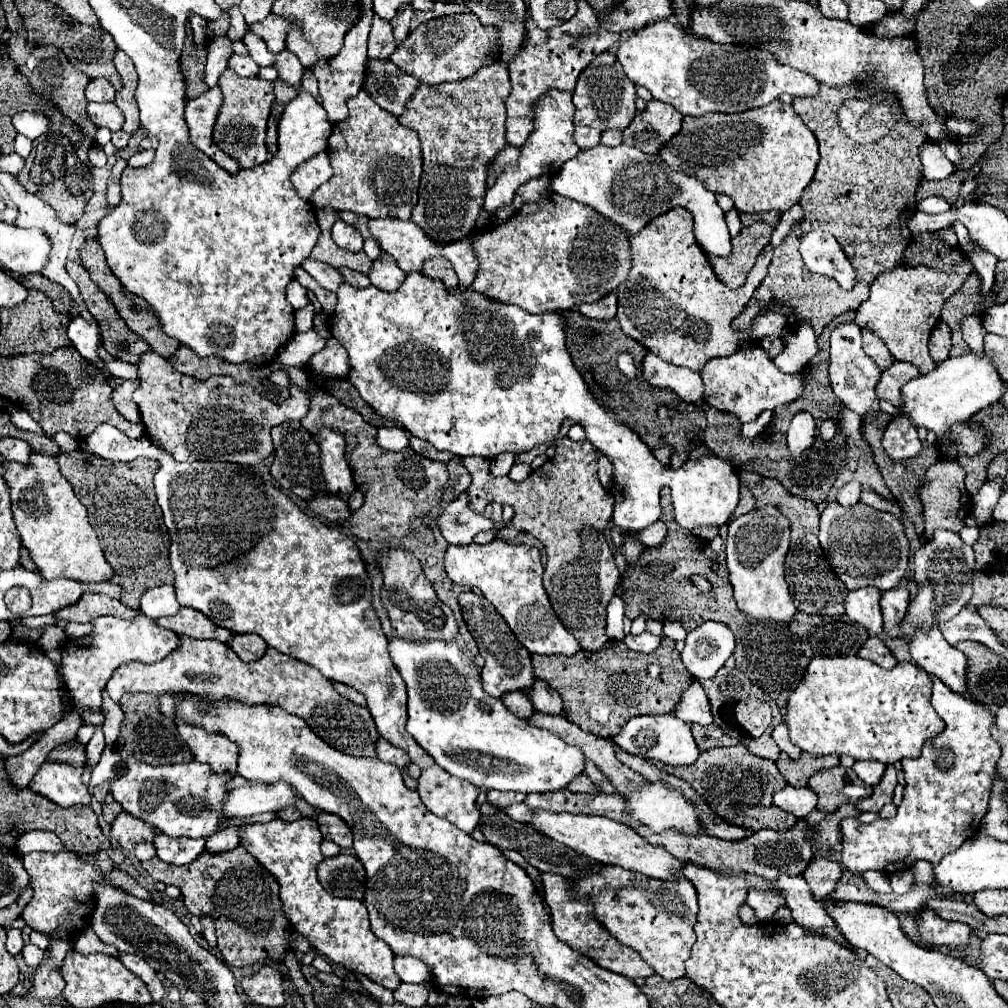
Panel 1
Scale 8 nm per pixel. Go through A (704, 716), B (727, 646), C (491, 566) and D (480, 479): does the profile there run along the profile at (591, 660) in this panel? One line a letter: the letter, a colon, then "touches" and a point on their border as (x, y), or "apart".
A: touches (681, 695)
B: touches (685, 667)
C: touches (555, 653)
D: touches (595, 650)

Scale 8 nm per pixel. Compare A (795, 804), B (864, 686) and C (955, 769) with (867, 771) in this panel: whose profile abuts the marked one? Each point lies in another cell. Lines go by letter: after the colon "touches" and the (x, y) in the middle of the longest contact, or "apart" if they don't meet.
A: apart
B: touches (873, 760)
C: apart

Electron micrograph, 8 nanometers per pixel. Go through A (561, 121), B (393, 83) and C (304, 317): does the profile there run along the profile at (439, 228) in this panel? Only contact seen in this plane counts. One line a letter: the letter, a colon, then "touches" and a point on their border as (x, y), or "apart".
A: touches (483, 198)
B: touches (409, 99)
C: apart

